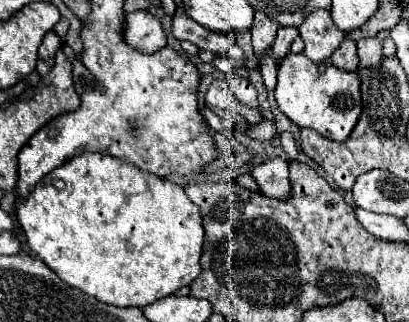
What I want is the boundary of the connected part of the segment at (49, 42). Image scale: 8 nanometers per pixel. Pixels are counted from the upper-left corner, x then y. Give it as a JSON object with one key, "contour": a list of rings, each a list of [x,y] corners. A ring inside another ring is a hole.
{"contour":[[[48,31],[48,33],[44,35],[44,39],[42,39],[42,43],[40,43],[40,49],[38,49],[40,59],[50,59],[50,57],[54,57],[56,51],[58,51],[58,47],[60,47],[60,43],[62,43],[62,39],[60,39],[54,31]]]}

